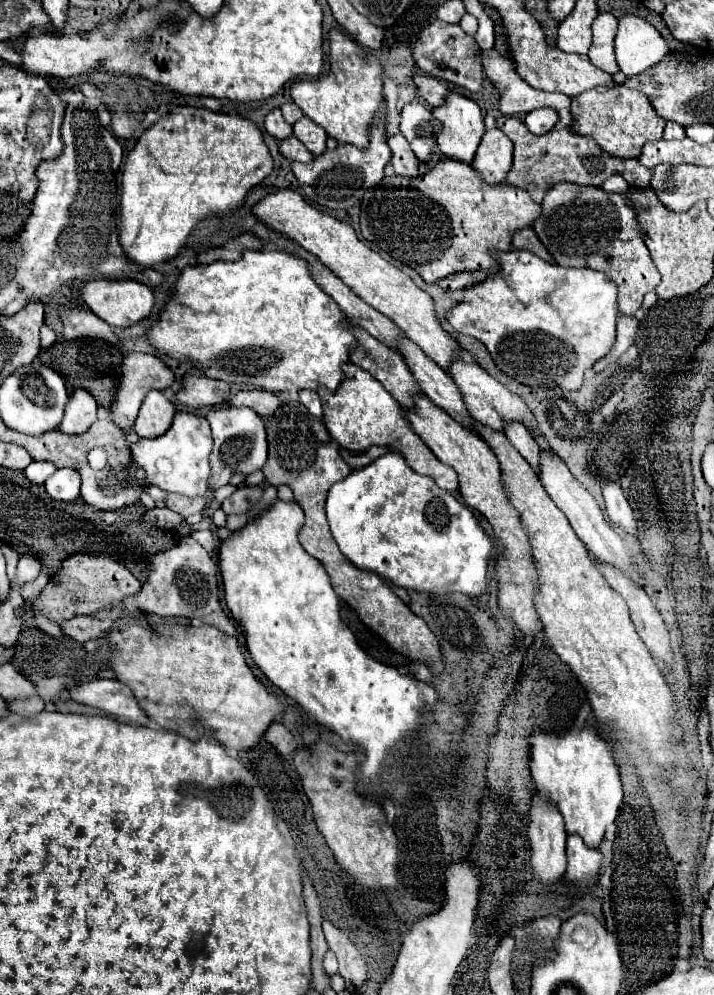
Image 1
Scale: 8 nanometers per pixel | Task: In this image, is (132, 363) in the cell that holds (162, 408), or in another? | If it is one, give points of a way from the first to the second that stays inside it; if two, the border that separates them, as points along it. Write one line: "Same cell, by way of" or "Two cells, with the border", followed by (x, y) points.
Two cells, with the border (134, 431), (135, 420), (145, 396), (151, 390), (165, 392)

